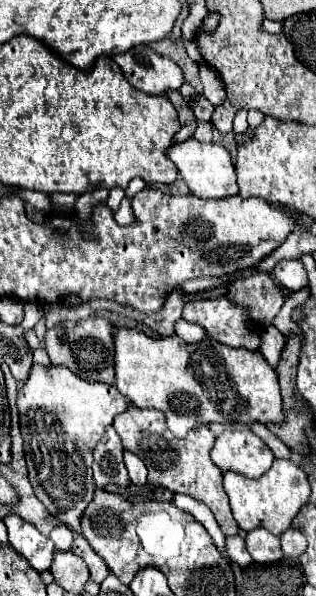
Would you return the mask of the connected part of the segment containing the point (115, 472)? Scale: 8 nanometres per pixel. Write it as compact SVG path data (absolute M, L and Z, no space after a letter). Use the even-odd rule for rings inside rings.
M113 427L105 431L103 441L93 451L95 463L93 463L93 475L95 485L99 489L107 487L109 483L117 483L119 487L129 487L129 475L123 463L123 445Z

